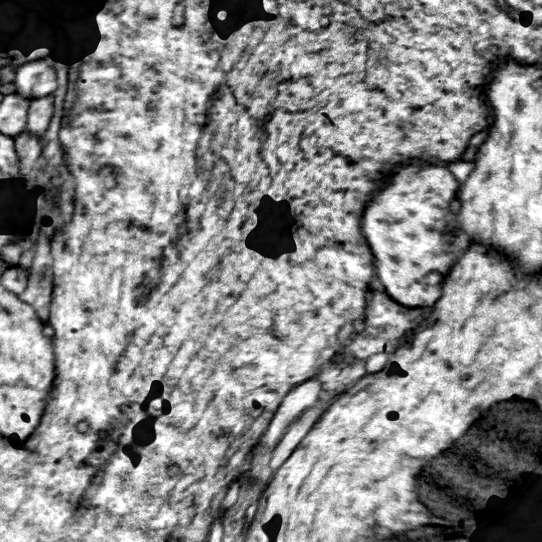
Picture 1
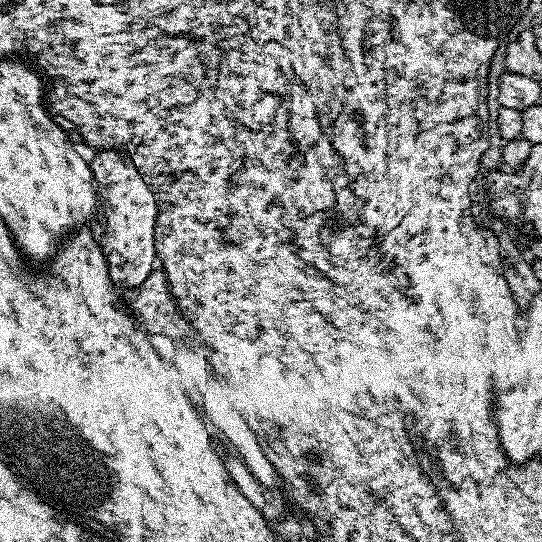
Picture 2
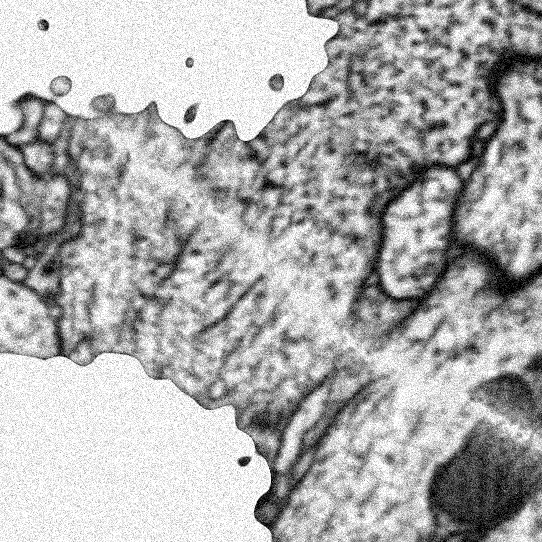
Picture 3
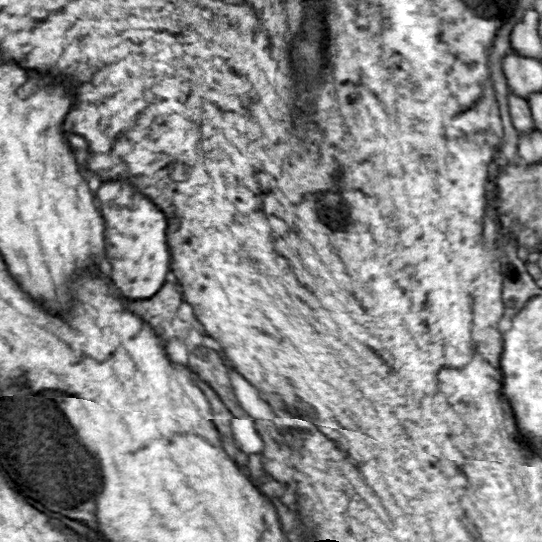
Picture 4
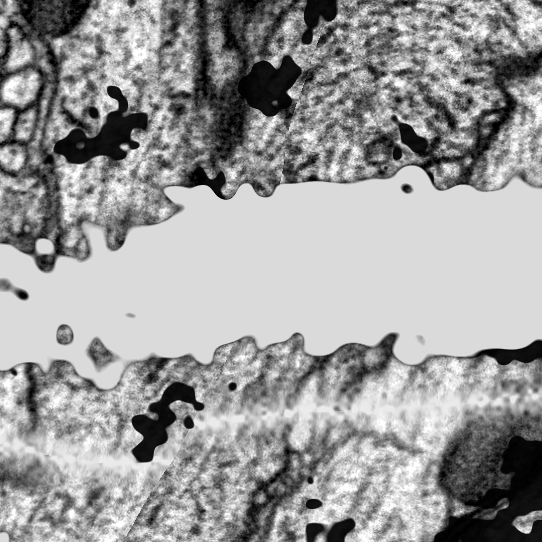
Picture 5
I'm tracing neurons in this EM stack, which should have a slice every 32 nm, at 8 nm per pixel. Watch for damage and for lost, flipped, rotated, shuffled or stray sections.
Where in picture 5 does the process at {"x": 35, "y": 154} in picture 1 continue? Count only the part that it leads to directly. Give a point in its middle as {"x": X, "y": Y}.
{"x": 12, "y": 155}

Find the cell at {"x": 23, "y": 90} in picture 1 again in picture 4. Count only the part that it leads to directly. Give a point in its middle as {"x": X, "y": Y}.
{"x": 523, "y": 76}

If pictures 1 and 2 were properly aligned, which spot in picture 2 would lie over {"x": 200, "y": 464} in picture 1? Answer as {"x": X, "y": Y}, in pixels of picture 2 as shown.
{"x": 343, "y": 489}

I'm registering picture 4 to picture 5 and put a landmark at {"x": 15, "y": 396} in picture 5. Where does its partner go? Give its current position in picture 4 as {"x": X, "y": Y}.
{"x": 518, "y": 372}

